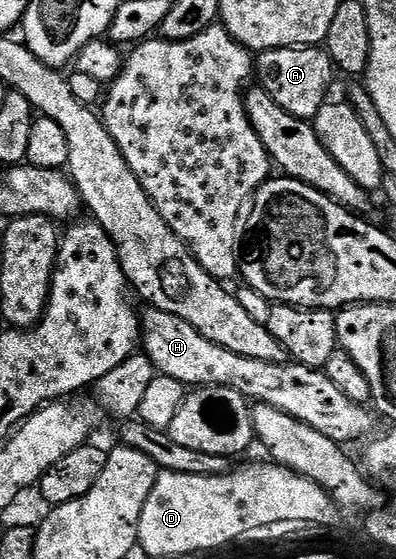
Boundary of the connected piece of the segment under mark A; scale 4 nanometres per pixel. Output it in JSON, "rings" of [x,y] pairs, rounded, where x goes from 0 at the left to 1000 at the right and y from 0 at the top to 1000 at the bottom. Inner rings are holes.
{"rings":[[[816,84],[684,86],[644,102],[641,136],[654,156],[667,157],[672,168],[712,190],[712,197],[742,204],[742,211],[788,218],[808,191],[831,177],[828,156],[838,150],[843,123]]]}

